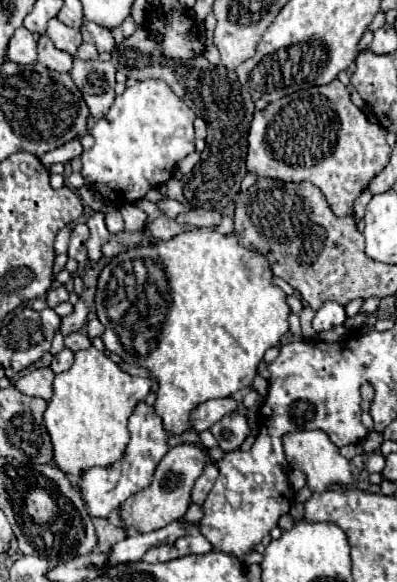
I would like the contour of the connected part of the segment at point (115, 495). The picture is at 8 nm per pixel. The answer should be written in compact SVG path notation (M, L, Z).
M139 403L135 407L133 415L129 417L129 433L131 433L131 441L127 445L125 455L119 461L115 461L109 467L87 469L85 475L79 481L81 489L85 491L83 497L85 497L87 505L89 505L89 513L93 517L107 517L111 511L119 509L119 505L129 495L135 495L137 491L145 489L151 483L151 479L153 479L155 467L163 459L163 455L169 451L169 447L167 447L169 433L165 431L161 417L147 403Z

